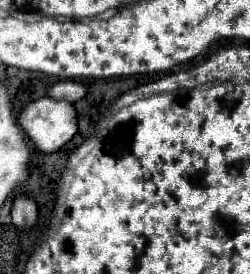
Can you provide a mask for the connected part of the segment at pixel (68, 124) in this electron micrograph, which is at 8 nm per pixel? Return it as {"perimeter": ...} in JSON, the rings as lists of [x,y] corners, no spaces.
{"perimeter":[[[47,96],[25,104],[19,110],[17,122],[41,152],[57,152],[77,132],[77,112],[73,104]]]}

